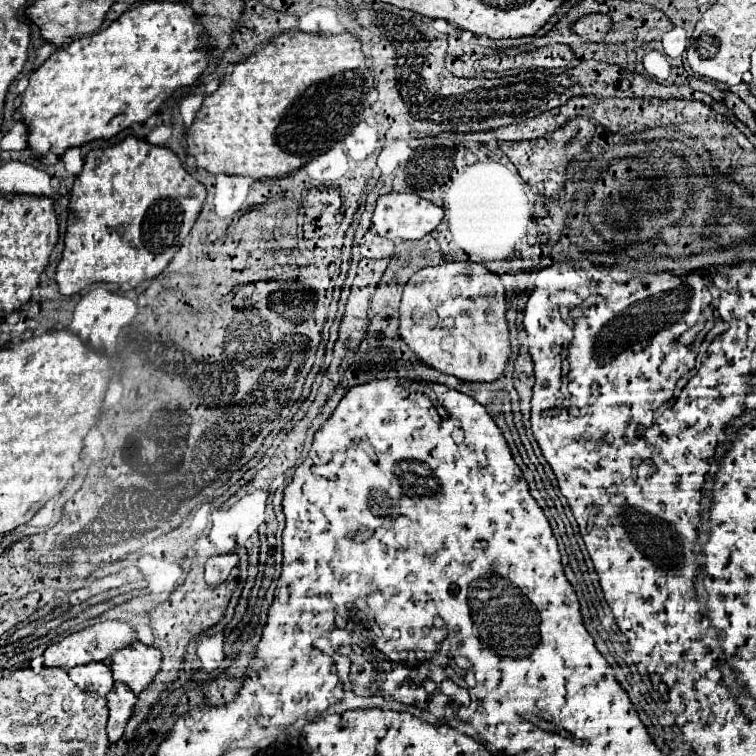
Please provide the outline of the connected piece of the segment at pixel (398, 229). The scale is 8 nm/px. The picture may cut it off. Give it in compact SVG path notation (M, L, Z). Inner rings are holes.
M388 193L388 195L378 197L376 209L372 213L372 225L380 237L386 237L392 241L394 239L422 239L424 235L432 233L440 225L442 217L444 217L444 211L438 205L426 199L420 199L418 195Z

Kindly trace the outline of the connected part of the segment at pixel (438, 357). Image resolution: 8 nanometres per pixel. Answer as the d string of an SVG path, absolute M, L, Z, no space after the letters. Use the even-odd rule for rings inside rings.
M443 260L436 267L426 267L404 287L400 305L400 335L428 367L456 375L462 381L496 381L510 357L504 287L482 263Z

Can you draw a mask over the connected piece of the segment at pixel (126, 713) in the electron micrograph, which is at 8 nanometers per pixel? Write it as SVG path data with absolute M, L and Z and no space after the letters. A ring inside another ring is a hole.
M114 683L114 689L108 693L108 709L110 709L110 717L108 717L108 739L110 743L116 743L122 737L124 725L132 715L134 703L136 703L136 695L124 685L124 683Z

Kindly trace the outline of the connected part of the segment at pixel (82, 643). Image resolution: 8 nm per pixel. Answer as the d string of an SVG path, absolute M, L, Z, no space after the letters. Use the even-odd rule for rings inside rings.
M122 621L96 623L92 627L86 627L86 629L78 631L78 633L72 633L72 635L60 639L58 643L50 645L46 649L46 653L44 653L44 665L70 671L72 667L78 667L78 665L84 665L84 663L104 661L114 651L118 651L118 647L126 647L126 643L132 643L132 641L136 641L136 633L134 633L134 629L130 629L128 623L122 623Z

